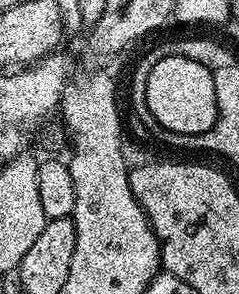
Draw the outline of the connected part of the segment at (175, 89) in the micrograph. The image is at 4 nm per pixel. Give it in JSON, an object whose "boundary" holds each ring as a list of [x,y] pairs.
{"boundary":[[[180,55],[159,59],[147,75],[146,93],[149,113],[167,131],[194,137],[211,128],[217,118],[213,70],[195,63],[195,59],[183,59]]]}

